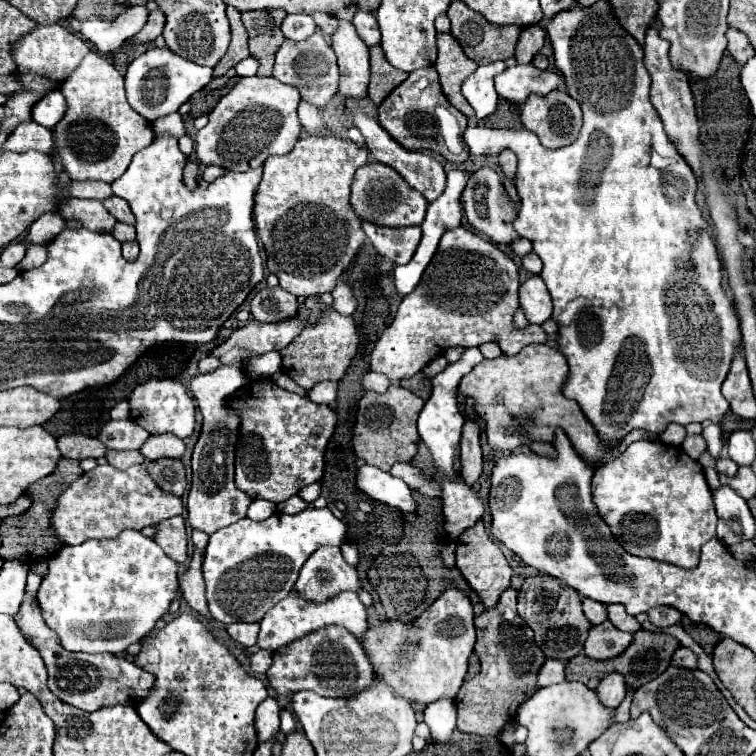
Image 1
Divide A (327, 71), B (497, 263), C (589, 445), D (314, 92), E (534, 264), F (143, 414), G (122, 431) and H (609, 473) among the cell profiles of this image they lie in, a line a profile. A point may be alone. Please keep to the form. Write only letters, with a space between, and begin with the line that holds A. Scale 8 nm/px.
A D
B
C
E
F
G
H

